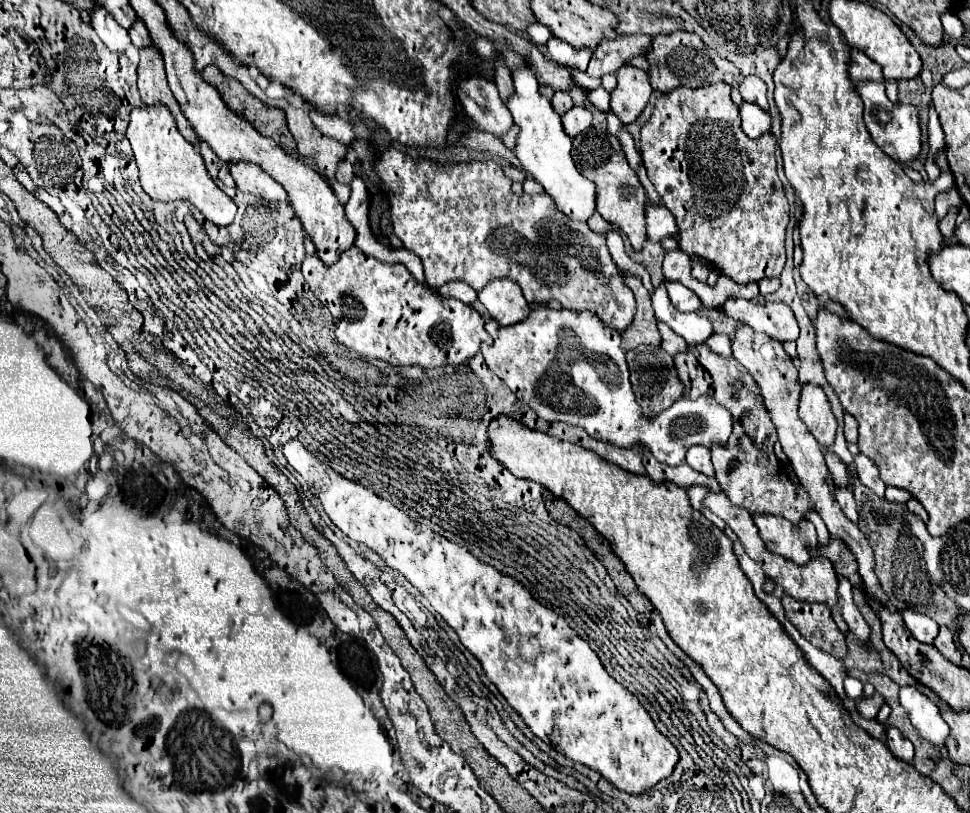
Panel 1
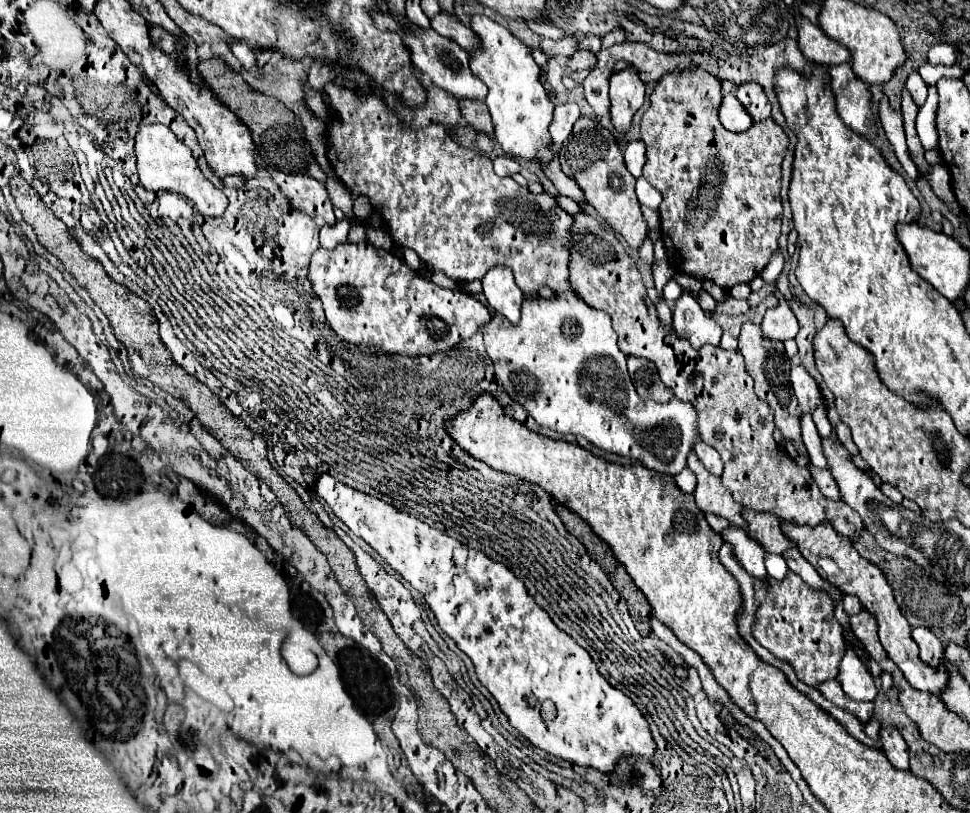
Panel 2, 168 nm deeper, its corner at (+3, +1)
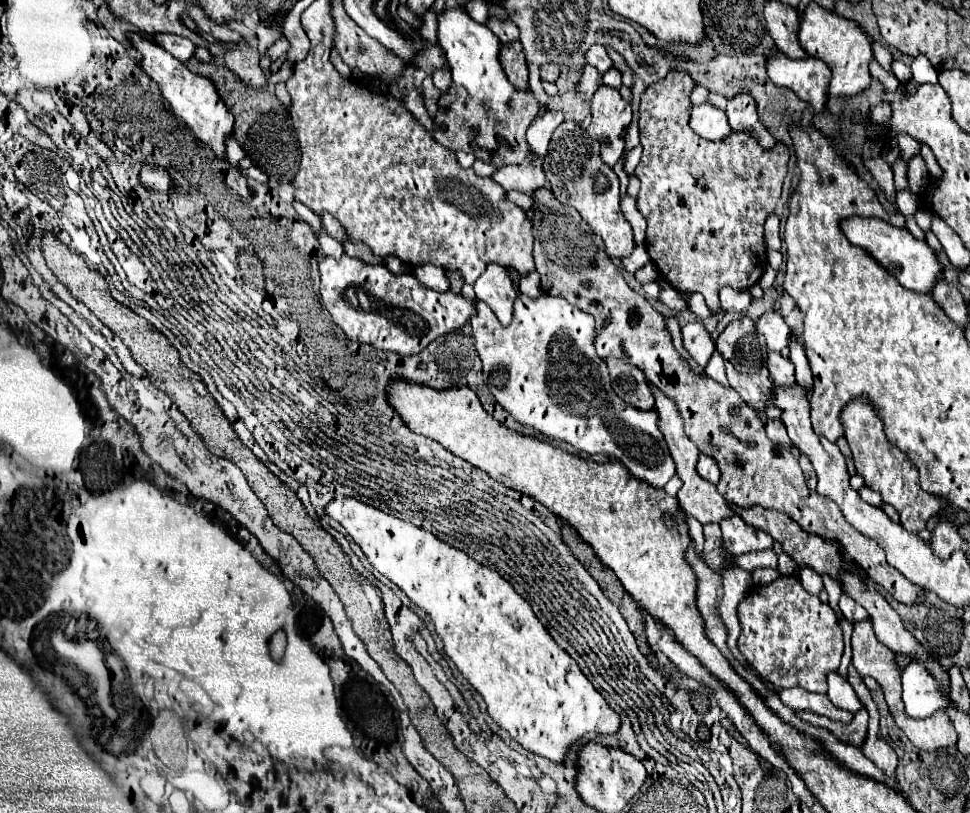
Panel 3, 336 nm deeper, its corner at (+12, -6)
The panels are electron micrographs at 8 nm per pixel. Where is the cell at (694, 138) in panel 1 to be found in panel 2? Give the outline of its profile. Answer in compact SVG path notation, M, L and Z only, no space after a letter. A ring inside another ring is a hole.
M703 68L663 76L651 94L649 110L641 118L641 140L647 148L643 176L663 194L659 214L667 262L671 262L675 272L711 280L723 290L731 290L735 284L747 284L757 278L779 250L781 160L789 140L773 118L761 120L757 132L755 128L741 134L725 130L717 120L721 98L721 80ZM703 172L715 172L715 180L721 176L721 184L703 184Z

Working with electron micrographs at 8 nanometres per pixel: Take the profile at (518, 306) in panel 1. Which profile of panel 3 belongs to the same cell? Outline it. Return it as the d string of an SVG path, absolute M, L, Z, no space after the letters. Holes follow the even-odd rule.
M488 263L488 269L484 269L484 273L476 279L474 291L478 299L490 305L502 325L508 325L512 321L516 289L508 271L502 265Z

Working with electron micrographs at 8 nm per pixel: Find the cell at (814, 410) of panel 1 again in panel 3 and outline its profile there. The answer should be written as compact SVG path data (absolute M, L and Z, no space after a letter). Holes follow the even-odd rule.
M768 351L768 371L778 385L794 385L794 365L790 359L782 357L778 351Z

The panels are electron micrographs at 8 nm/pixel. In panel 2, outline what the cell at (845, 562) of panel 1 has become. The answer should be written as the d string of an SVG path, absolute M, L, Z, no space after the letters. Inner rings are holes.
M789 522L781 524L783 532L787 538L793 538L793 542L797 544L801 556L821 574L821 578L829 580L833 586L837 586L843 594L855 594L863 608L873 614L873 618L877 620L879 626L879 640L885 646L889 658L901 668L901 672L905 674L905 678L909 680L909 684L921 692L931 692L931 694L939 694L941 690L947 690L949 686L949 672L945 672L945 668L939 664L937 670L933 670L931 666L921 664L921 658L917 654L917 644L911 638L911 626L905 620L905 616L901 614L899 606L893 600L893 592L891 586L887 584L887 578L883 576L883 572L873 566L871 562L867 562L865 558L861 558L857 554L857 550L851 546L851 540L845 538L843 534L835 532L831 528L831 524L819 524L819 526L793 526ZM821 556L829 556L837 566L839 572L835 576L829 576L827 572L823 572L823 568L819 566L819 558Z

